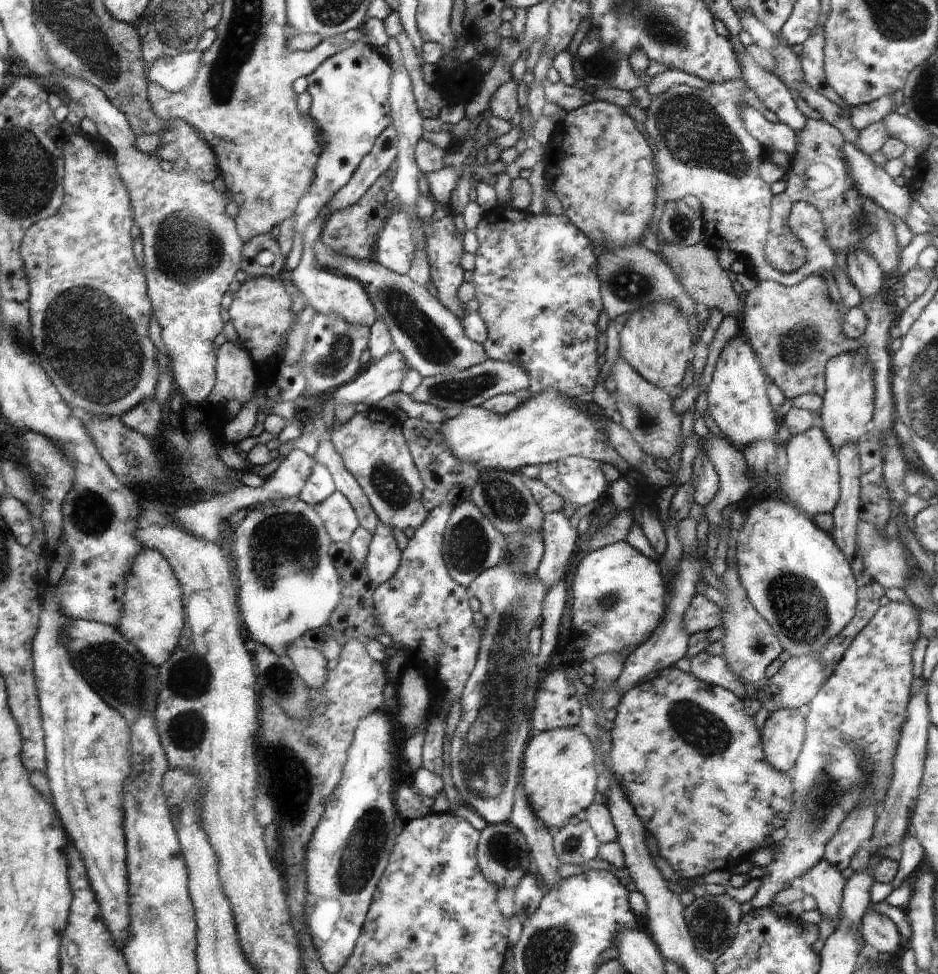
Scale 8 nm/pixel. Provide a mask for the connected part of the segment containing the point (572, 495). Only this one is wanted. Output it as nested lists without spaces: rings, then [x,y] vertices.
[[[568,457],[564,461],[540,465],[540,474],[537,478],[550,490],[560,495],[564,503],[571,502],[575,508],[598,500],[608,486],[608,482],[604,480],[604,474],[602,474],[602,462],[596,462],[586,457]]]

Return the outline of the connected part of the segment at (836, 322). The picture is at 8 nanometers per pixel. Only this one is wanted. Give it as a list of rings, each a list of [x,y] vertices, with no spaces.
[[[812,275],[791,287],[758,279],[754,290],[742,297],[741,332],[755,348],[768,378],[778,385],[785,398],[803,394],[822,397],[828,360],[861,349],[860,340],[843,333],[847,308],[836,297],[832,282],[826,276]]]

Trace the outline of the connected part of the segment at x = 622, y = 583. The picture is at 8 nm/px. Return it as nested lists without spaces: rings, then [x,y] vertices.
[[[628,541],[614,543],[584,555],[572,584],[574,641],[582,661],[591,661],[600,655],[612,653],[627,657],[649,640],[666,615],[667,584],[658,561],[642,556],[642,552],[636,550]]]

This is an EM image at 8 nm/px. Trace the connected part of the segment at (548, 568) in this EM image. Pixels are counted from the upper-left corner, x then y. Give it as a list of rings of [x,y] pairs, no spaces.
[[[563,509],[545,514],[541,524],[545,551],[537,568],[537,577],[549,587],[565,576],[568,560],[575,552],[578,538]]]

